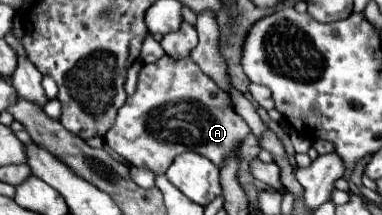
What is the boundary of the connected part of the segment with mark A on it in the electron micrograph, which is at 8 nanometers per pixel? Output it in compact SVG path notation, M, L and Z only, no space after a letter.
M168 55L158 63L144 65L136 93L118 111L116 125L108 131L106 143L134 167L146 167L156 175L166 173L176 155L194 151L222 165L224 157L238 149L248 135L246 121L232 111L226 91L222 91L192 59L174 61Z

